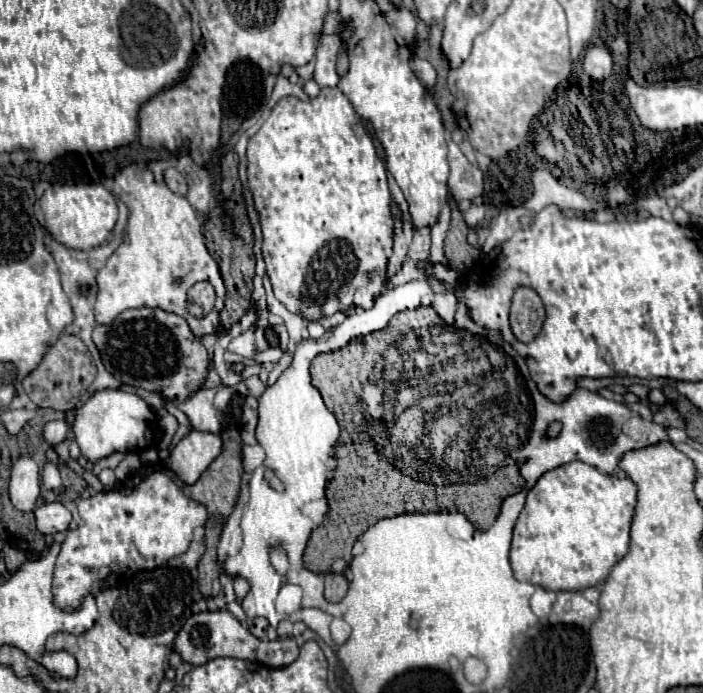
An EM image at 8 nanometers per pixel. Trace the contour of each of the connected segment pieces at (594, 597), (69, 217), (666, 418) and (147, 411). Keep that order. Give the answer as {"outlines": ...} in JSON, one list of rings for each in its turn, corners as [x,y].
{"outlines":[[[[589,587],[585,591],[559,591],[553,603],[549,623],[577,625],[589,629],[591,623],[599,617],[599,589]]],[[[53,185],[41,197],[41,209],[45,215],[45,227],[69,249],[95,249],[113,231],[117,221],[115,197],[103,185]]],[[[667,403],[661,411],[655,413],[653,421],[655,421],[657,425],[663,425],[663,427],[679,427],[679,429],[685,429],[681,415],[679,415],[679,413],[673,409],[673,405],[669,405],[669,403]]],[[[101,389],[95,391],[87,403],[83,403],[75,413],[73,433],[75,441],[81,447],[83,457],[97,463],[99,459],[115,453],[139,453],[143,451],[153,437],[153,429],[157,425],[153,409],[135,393],[127,393],[121,389]]]]}

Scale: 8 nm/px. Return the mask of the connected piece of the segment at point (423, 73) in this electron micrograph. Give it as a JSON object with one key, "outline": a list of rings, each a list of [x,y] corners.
{"outline":[[[415,55],[415,57],[411,59],[411,67],[413,67],[415,75],[421,79],[421,83],[423,83],[427,89],[433,89],[433,87],[435,87],[435,83],[437,83],[437,71],[435,71],[435,67],[433,67],[429,61],[419,59],[419,57]]]}

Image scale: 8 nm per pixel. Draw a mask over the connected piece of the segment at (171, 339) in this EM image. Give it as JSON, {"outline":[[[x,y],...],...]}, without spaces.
{"outline":[[[141,307],[123,311],[113,323],[97,325],[93,341],[113,377],[125,385],[143,387],[169,399],[187,399],[189,393],[201,389],[207,377],[209,355],[201,339],[193,335],[183,317],[163,309]]]}

